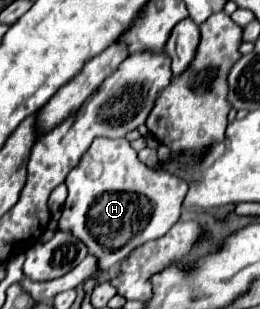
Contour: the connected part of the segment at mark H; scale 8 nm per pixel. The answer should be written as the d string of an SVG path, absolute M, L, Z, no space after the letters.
M98 137L82 155L78 167L66 177L68 199L58 221L60 231L72 231L88 251L98 257L100 269L126 259L126 255L146 241L160 239L180 219L188 183L168 169L150 168L140 163L126 139Z

